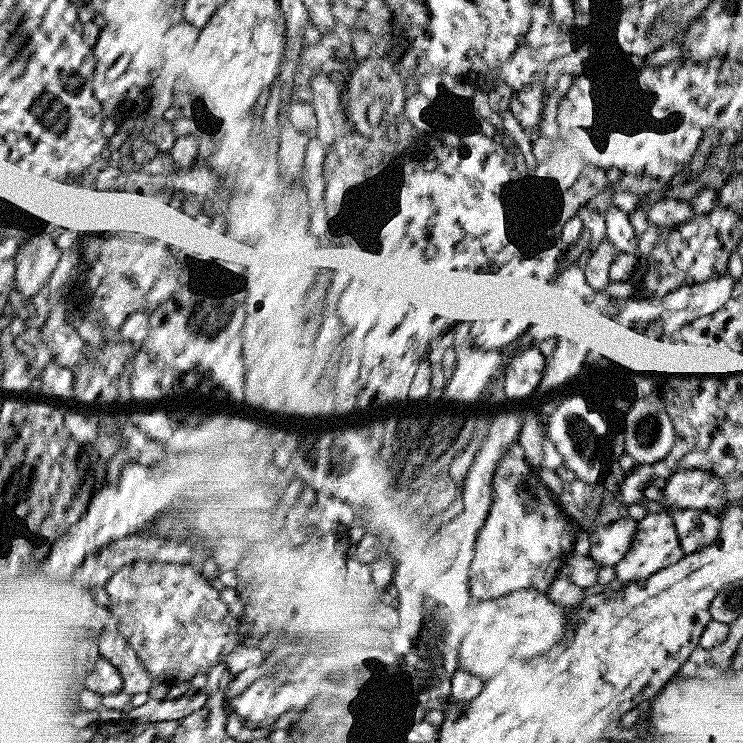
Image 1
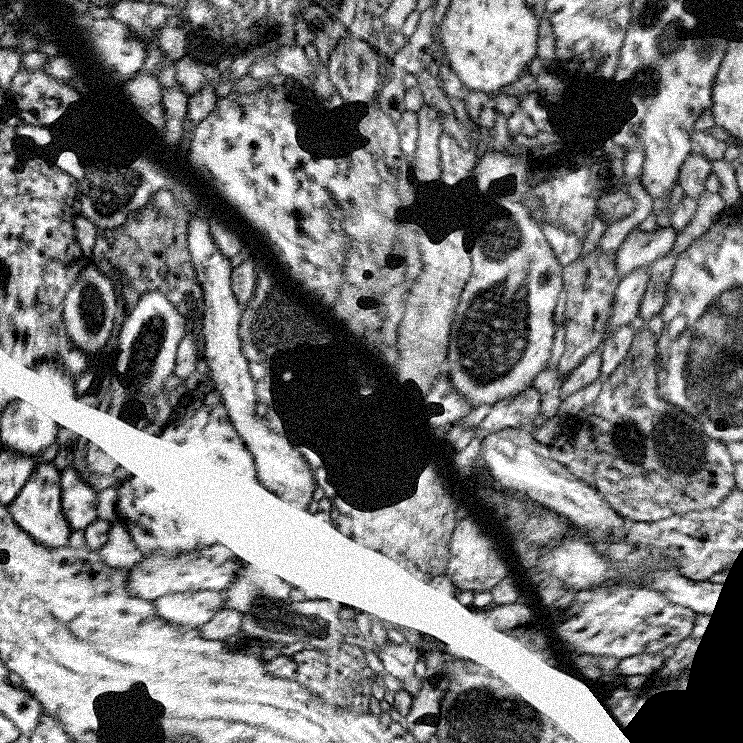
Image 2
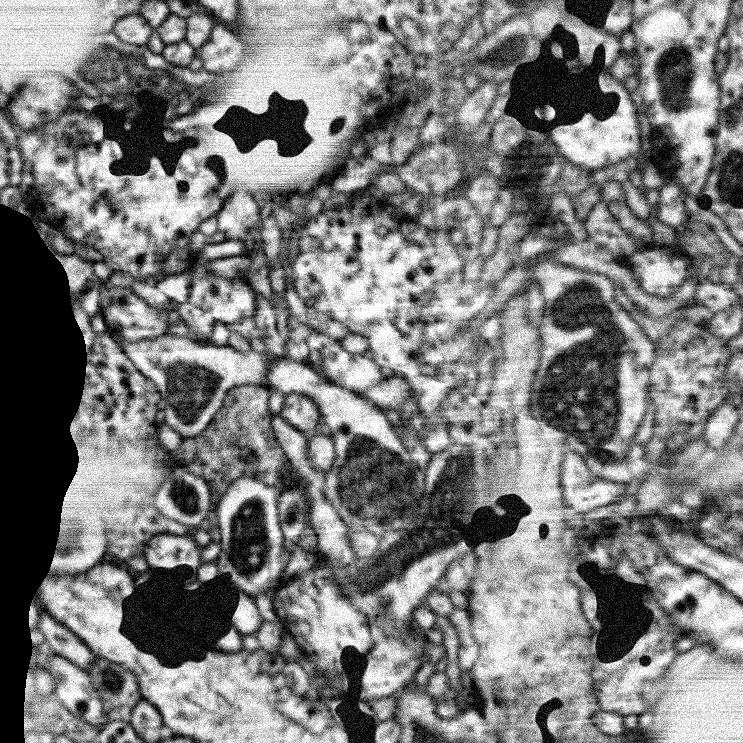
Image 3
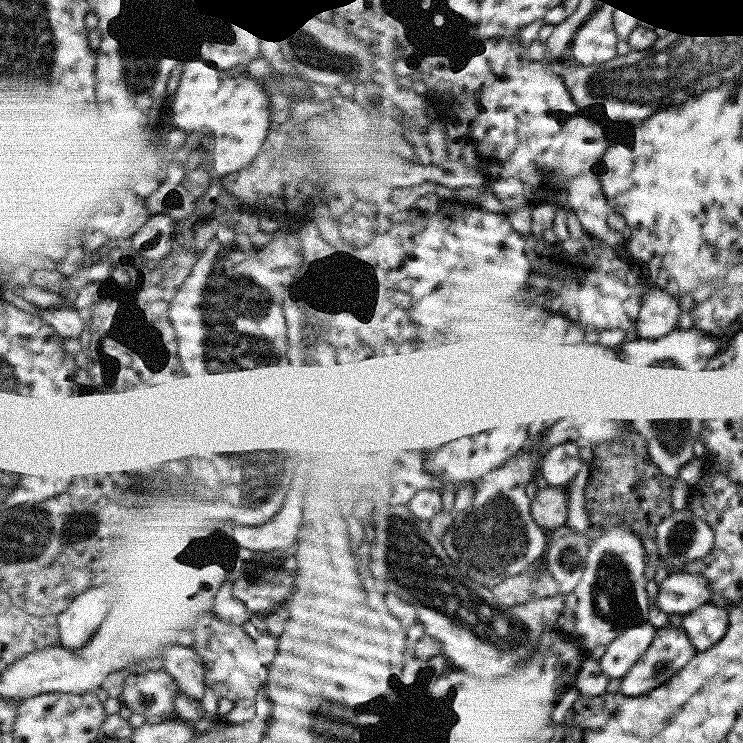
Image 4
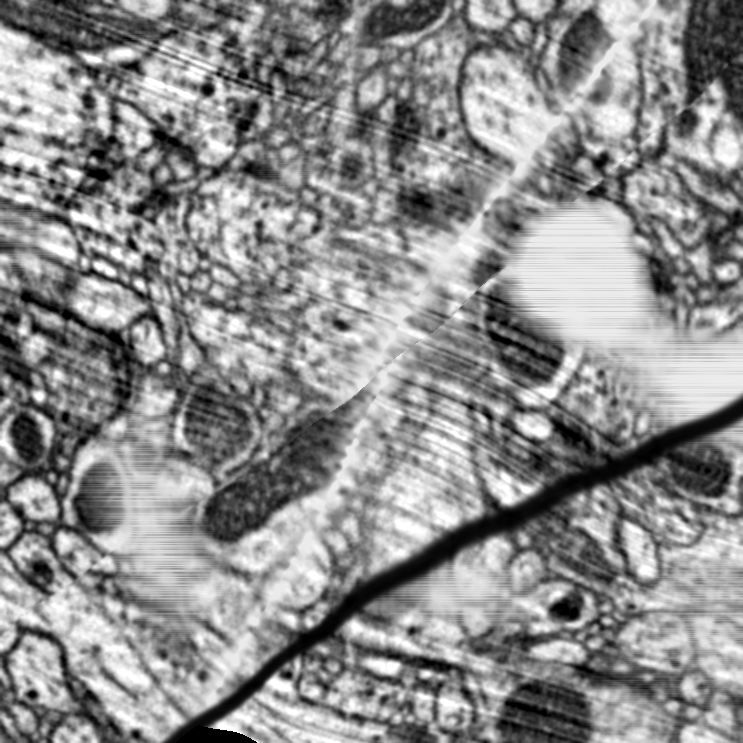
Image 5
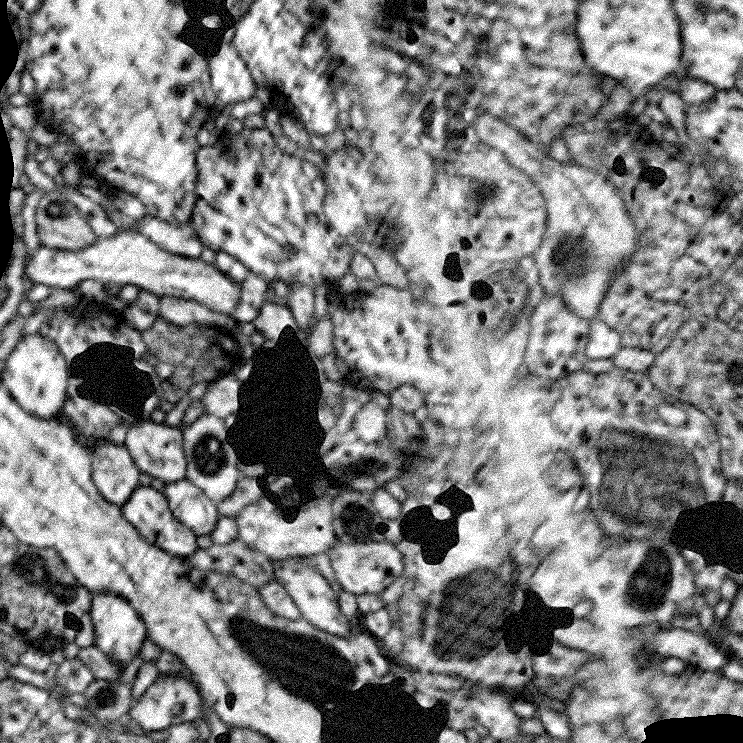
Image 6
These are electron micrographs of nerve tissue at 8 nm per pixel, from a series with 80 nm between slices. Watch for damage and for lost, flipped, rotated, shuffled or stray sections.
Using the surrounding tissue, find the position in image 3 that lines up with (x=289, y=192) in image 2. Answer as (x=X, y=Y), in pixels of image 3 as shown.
(x=380, y=293)

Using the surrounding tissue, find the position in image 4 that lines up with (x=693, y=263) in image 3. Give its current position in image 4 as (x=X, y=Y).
(x=127, y=234)

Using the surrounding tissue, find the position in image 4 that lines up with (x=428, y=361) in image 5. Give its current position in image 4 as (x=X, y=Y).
(x=341, y=501)

